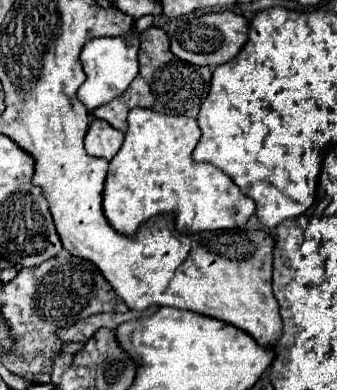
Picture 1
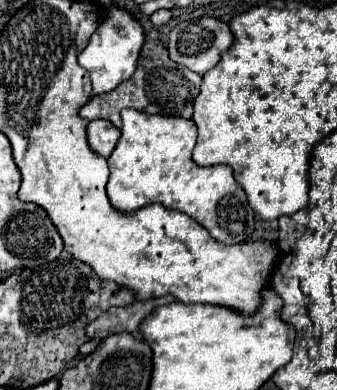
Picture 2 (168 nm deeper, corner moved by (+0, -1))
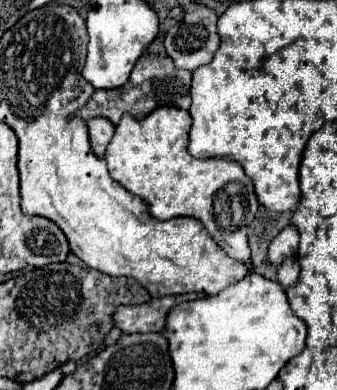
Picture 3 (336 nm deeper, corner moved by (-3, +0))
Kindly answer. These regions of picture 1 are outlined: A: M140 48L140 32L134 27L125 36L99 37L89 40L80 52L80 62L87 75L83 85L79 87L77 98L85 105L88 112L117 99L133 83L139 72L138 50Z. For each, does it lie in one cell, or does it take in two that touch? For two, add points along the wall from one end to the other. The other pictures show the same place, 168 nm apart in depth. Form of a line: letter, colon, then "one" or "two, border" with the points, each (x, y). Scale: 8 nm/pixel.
A: one

